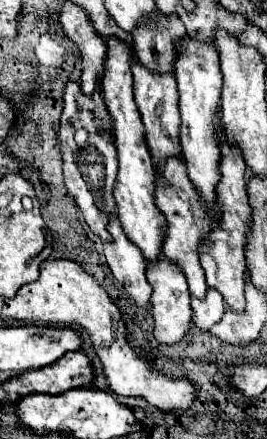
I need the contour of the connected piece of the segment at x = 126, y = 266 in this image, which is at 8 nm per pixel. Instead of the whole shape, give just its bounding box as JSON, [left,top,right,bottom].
[105,218,151,310]

